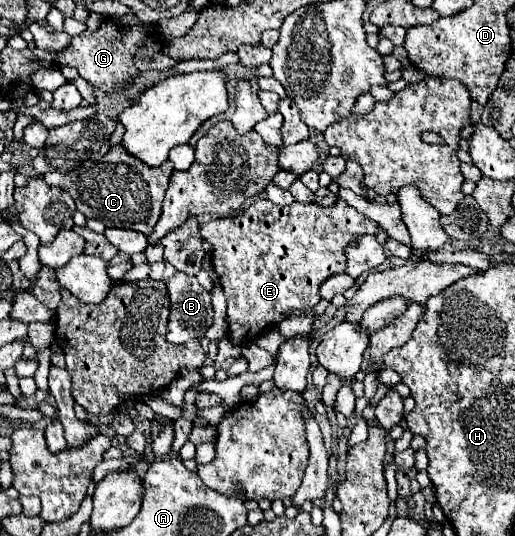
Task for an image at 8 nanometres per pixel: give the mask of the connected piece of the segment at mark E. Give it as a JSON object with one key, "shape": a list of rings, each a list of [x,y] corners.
{"shape":[[[256,199],[242,215],[214,219],[200,225],[200,235],[212,243],[212,265],[228,301],[230,341],[234,345],[248,345],[264,329],[278,325],[296,309],[312,309],[318,303],[320,285],[344,269],[344,245],[356,241],[366,233],[376,233],[378,223],[370,221],[342,199],[334,207],[320,207],[318,203],[298,203],[278,207],[268,199]]]}

